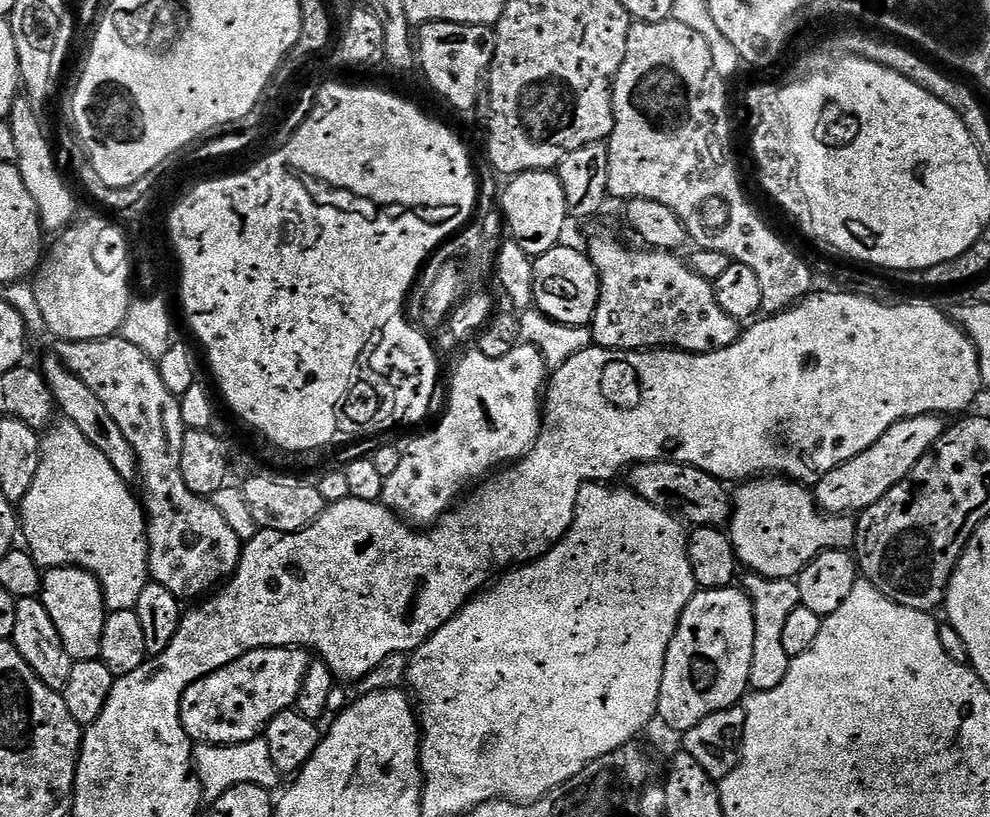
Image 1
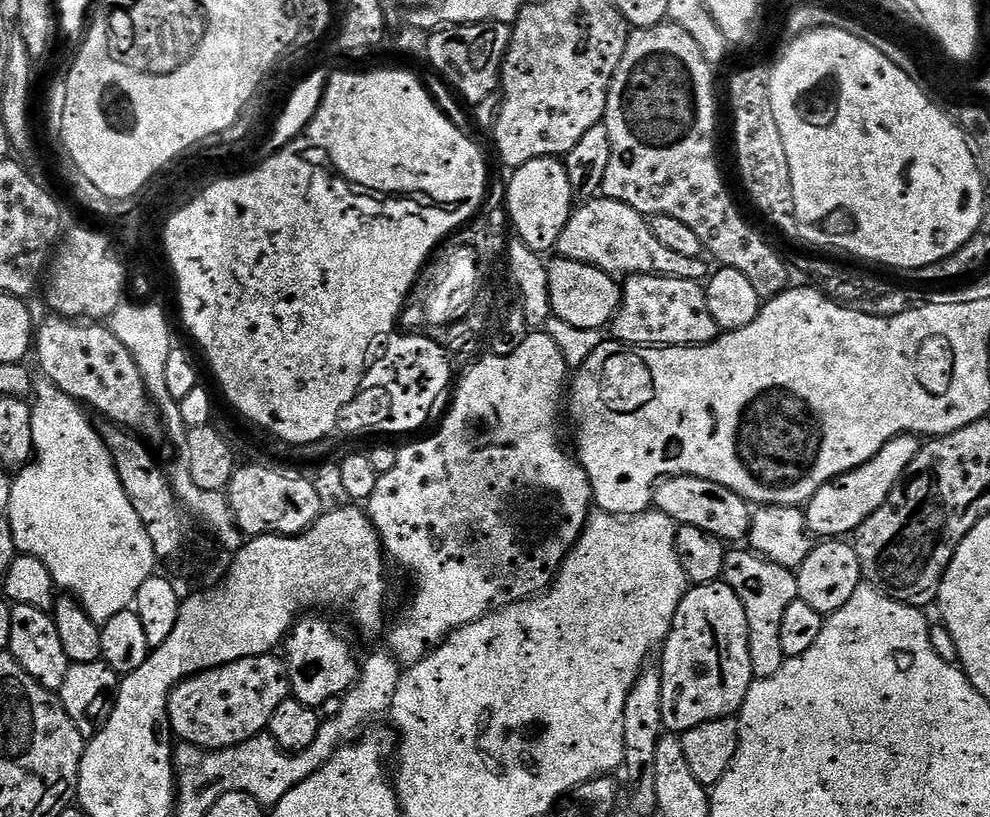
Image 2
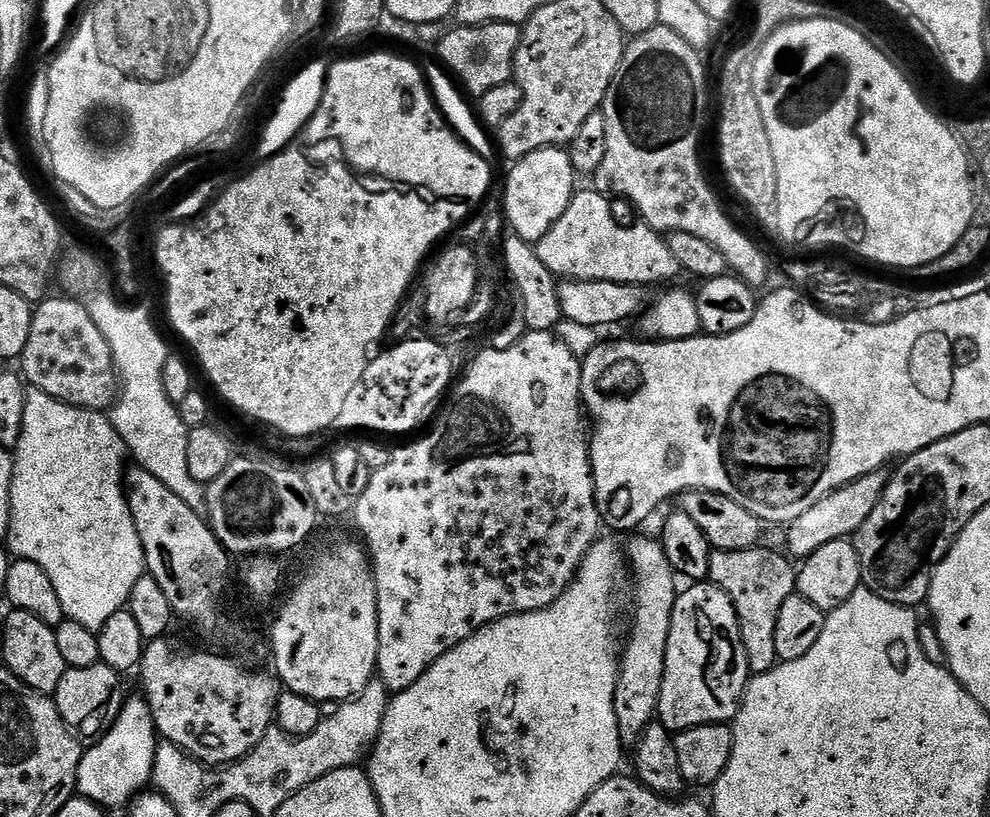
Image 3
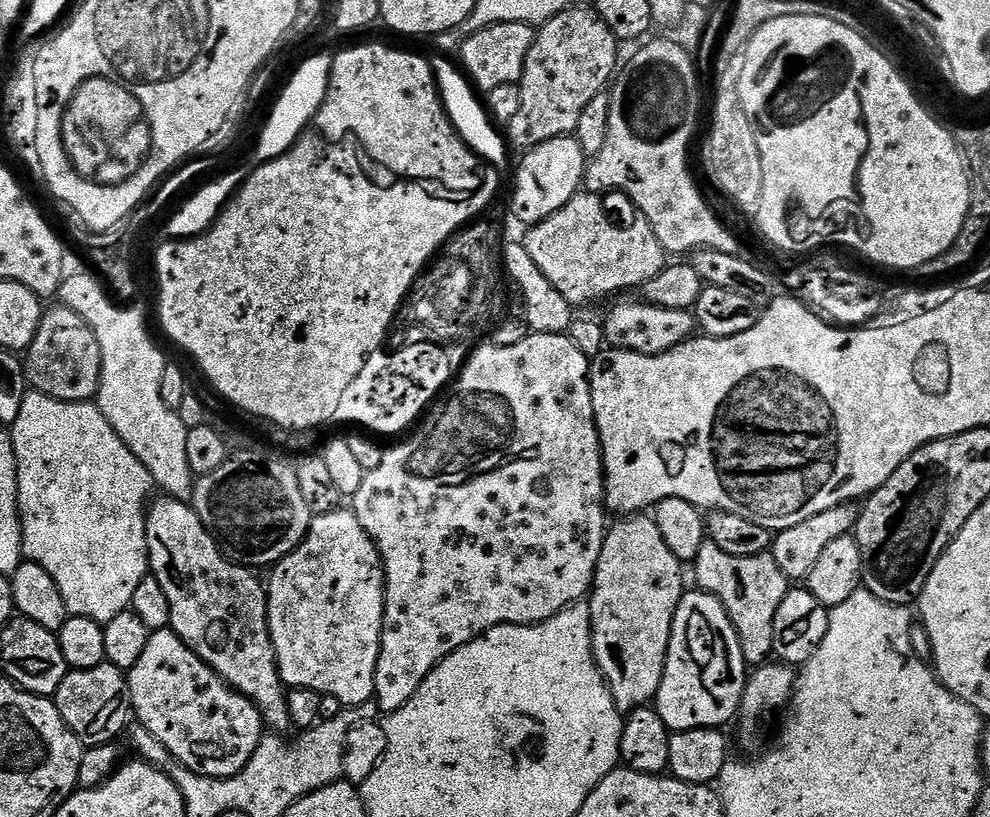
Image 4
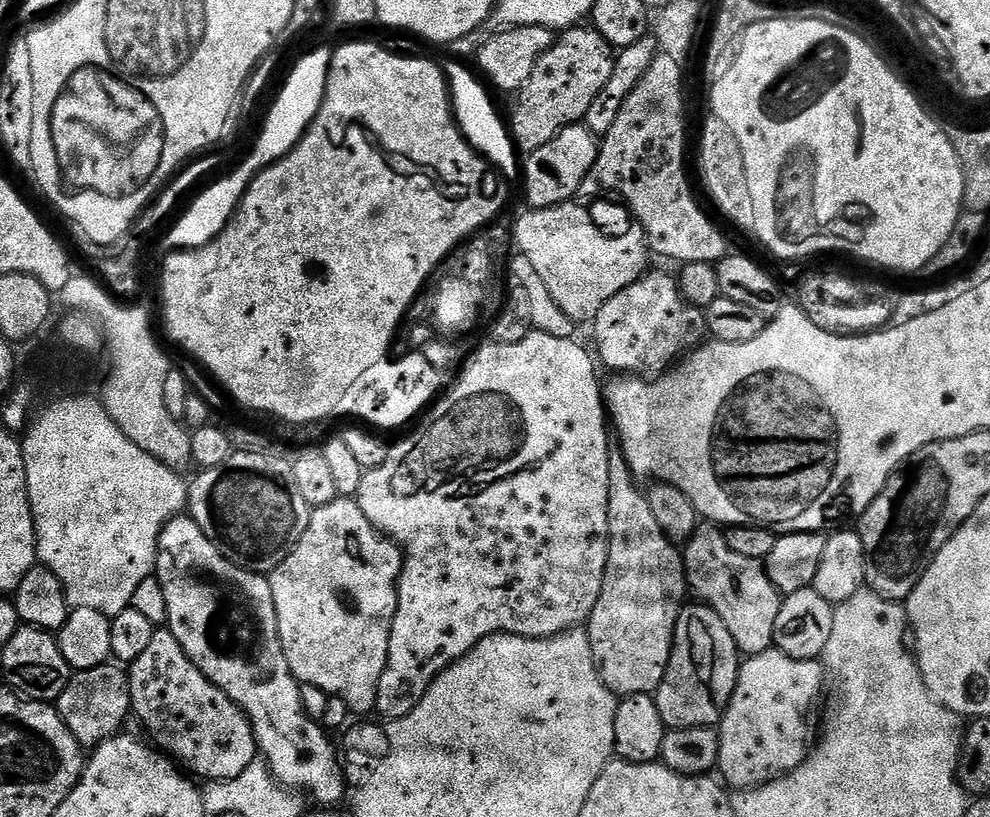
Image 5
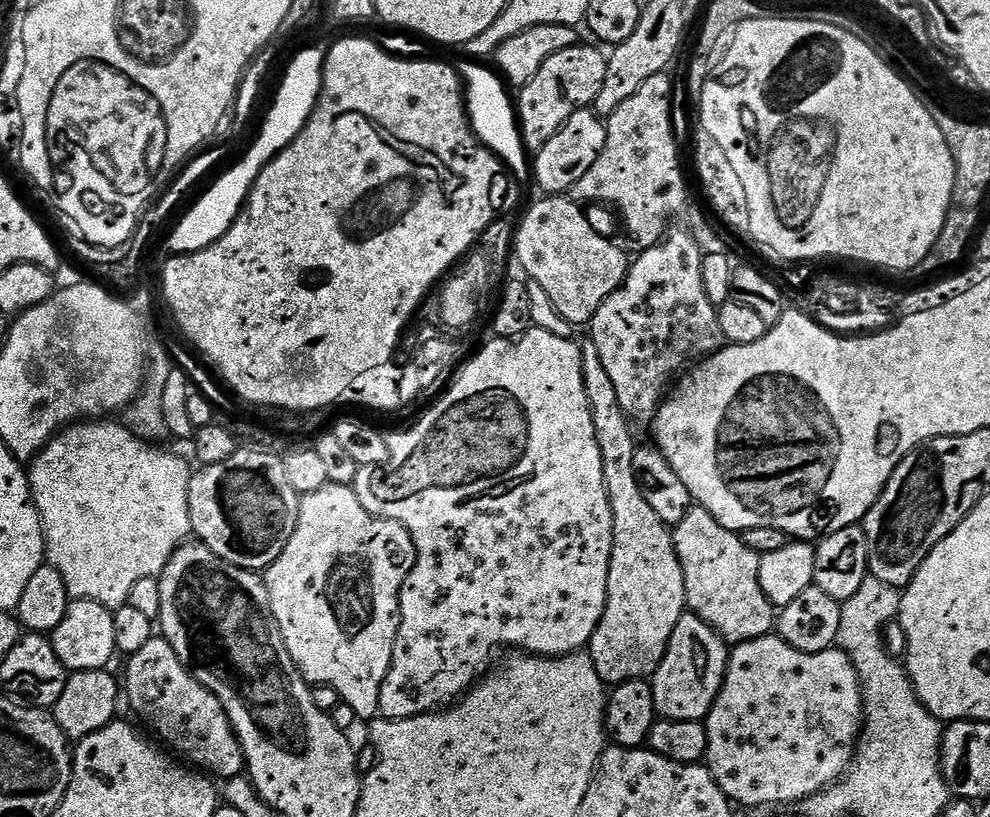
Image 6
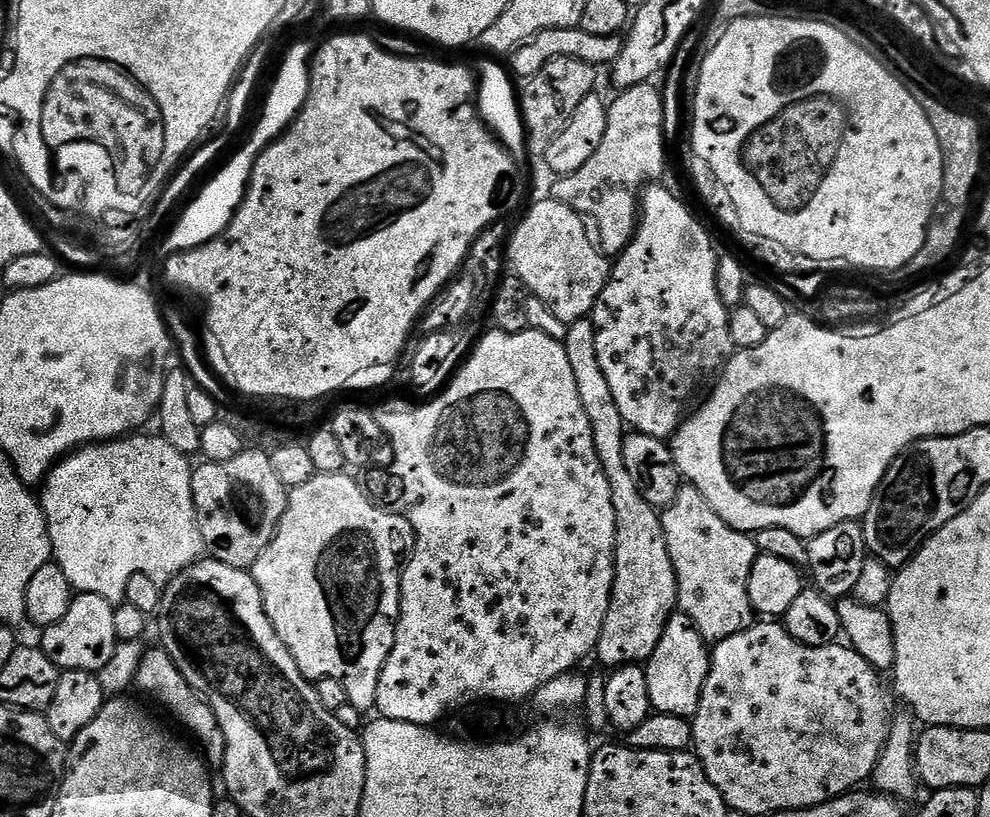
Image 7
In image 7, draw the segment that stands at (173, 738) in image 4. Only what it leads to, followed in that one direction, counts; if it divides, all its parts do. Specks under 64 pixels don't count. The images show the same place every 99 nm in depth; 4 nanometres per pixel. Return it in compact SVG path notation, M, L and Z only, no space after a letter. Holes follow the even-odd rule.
M149 647L145 651L142 662L138 666L135 687L141 688L154 703L161 704L193 736L191 739L198 745L199 751L209 765L223 765L226 742L222 734L222 726L218 726L218 718L214 710L204 701L203 696L194 690L194 686L186 682L182 670L178 670L174 658L164 647Z

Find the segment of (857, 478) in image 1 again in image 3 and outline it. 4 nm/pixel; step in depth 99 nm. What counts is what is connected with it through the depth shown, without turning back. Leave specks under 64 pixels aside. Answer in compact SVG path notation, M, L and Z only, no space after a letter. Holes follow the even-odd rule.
M884 470L866 474L846 486L842 486L837 492L831 492L829 496L822 498L822 502L818 502L818 506L810 506L810 510L806 510L806 514L794 518L786 528L786 532L788 532L787 555L792 558L803 558L814 554L814 550L826 546L826 542L855 537L862 522L866 522L866 518L870 518L870 514L874 514L884 493L884 487L888 485L888 477L889 473Z

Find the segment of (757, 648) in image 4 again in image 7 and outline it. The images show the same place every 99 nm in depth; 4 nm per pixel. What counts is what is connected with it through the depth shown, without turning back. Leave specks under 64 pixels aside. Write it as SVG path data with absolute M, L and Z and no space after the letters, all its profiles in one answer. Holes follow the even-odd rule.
M691 486L681 487L672 505L663 509L660 521L666 534L666 550L670 550L670 562L674 564L679 611L694 622L702 639L715 646L752 627L750 570L758 555L755 539L730 527Z

